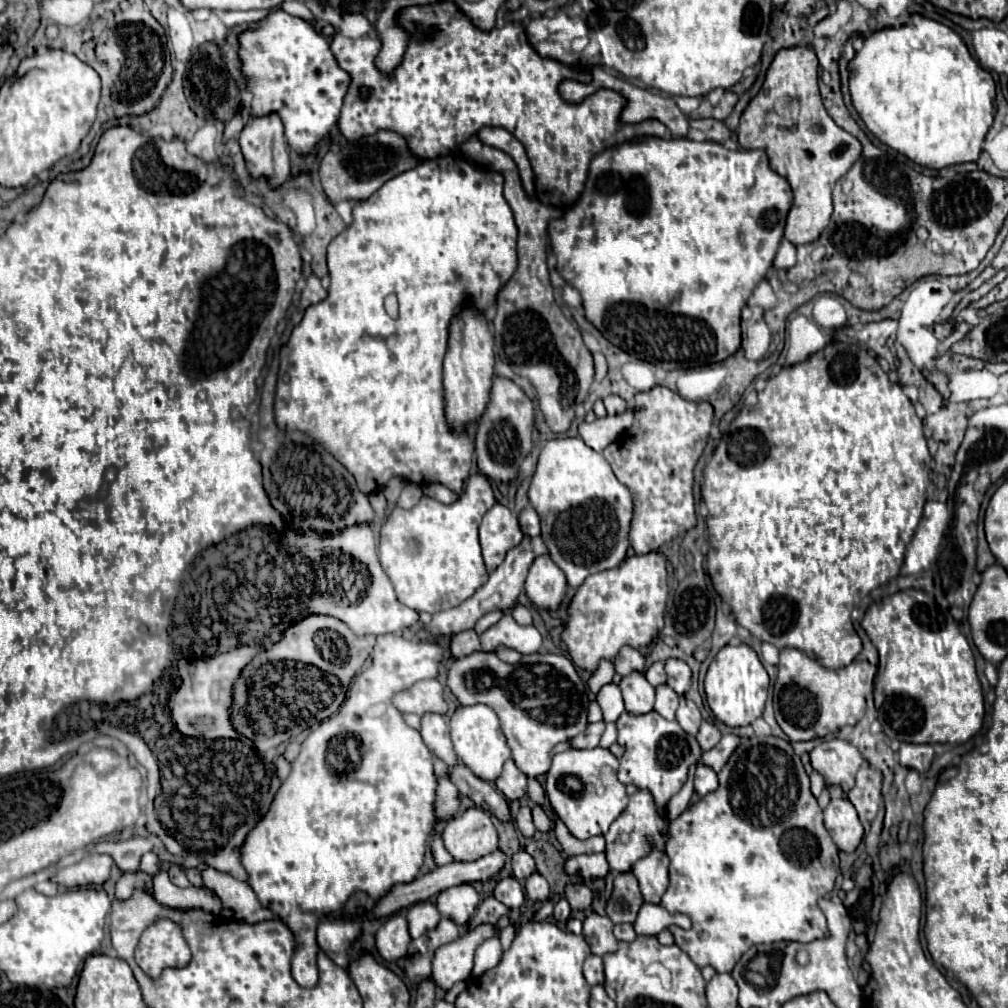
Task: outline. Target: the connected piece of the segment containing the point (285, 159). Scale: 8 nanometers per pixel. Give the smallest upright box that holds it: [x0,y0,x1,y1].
[239,115,291,189]

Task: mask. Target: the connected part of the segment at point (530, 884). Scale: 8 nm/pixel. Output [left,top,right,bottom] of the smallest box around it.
[525,873,549,901]

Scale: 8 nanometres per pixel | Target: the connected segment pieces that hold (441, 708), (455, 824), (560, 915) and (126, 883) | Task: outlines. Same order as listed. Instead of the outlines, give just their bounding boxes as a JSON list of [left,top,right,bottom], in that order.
[[393,679,447,715],[443,807,497,863],[553,899,571,927],[115,871,153,899]]

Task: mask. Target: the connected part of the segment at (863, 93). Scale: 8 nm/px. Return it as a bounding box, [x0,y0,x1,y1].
[849,13,995,169]

